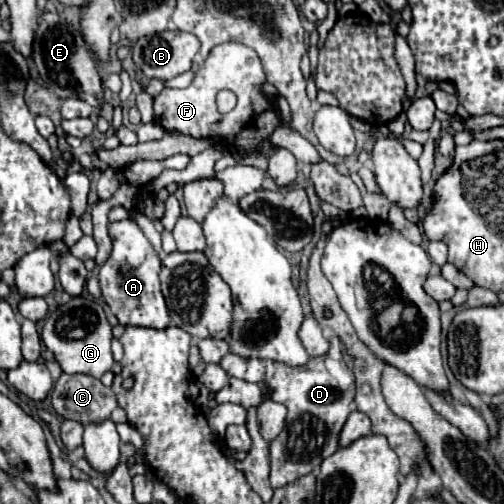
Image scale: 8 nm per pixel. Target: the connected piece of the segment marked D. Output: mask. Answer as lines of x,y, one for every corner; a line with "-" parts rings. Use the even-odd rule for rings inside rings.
331,336
331,348
325,356
313,358
307,366
289,368
285,364
267,360
265,384
269,398
287,406
287,420
283,432
269,442
271,460
271,486
285,486
305,474
311,474
323,462
323,454
335,454
339,450
339,434
349,416
349,404
355,398
355,376
347,368
341,342
-
327,446
327,450
325,450

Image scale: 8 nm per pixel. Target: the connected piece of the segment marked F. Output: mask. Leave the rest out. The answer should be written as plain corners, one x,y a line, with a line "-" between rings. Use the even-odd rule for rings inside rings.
233,42
219,44
211,50
205,64
197,70
197,76
191,82
191,86
183,90
163,88
161,94
155,96
155,120
161,122
165,130
175,130
181,134
189,134
193,138
237,134
237,138
219,138
219,140
231,142
233,150
261,148
265,154
269,154
271,150
269,136
279,124
283,124
283,120
277,114
273,100
269,100
259,90
263,82
265,82
265,74
255,50
243,44
233,44
-
223,72
237,72
237,78
227,76
-
223,88
233,90
237,94
237,106
227,114
221,114
215,104
215,94

